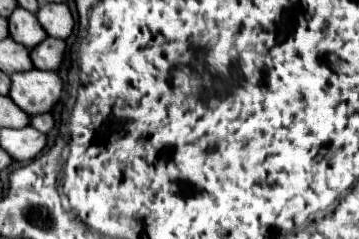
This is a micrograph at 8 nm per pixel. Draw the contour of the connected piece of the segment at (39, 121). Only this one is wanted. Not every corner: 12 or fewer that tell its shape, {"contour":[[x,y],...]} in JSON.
{"contour":[[53,114],[31,116],[31,126],[47,134],[53,130]]}

